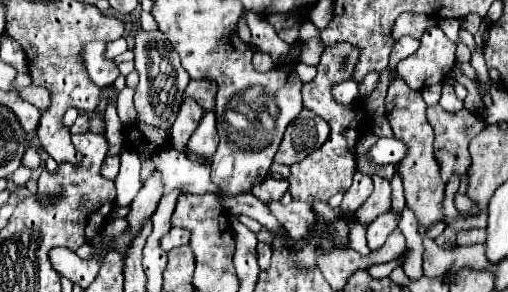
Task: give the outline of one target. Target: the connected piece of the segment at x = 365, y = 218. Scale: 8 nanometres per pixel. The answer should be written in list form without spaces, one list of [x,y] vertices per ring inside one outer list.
[[[373,175],[375,181],[375,189],[373,193],[367,197],[367,201],[357,209],[357,221],[361,225],[369,225],[371,221],[375,221],[381,213],[387,213],[391,207],[391,185],[389,179]]]

